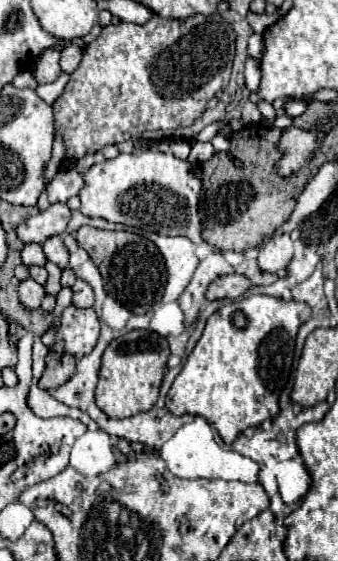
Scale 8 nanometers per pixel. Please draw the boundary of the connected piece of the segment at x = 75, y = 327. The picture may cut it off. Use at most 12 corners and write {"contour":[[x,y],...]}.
{"contour":[[66,307],[42,343],[88,355],[100,335],[94,309]]}

